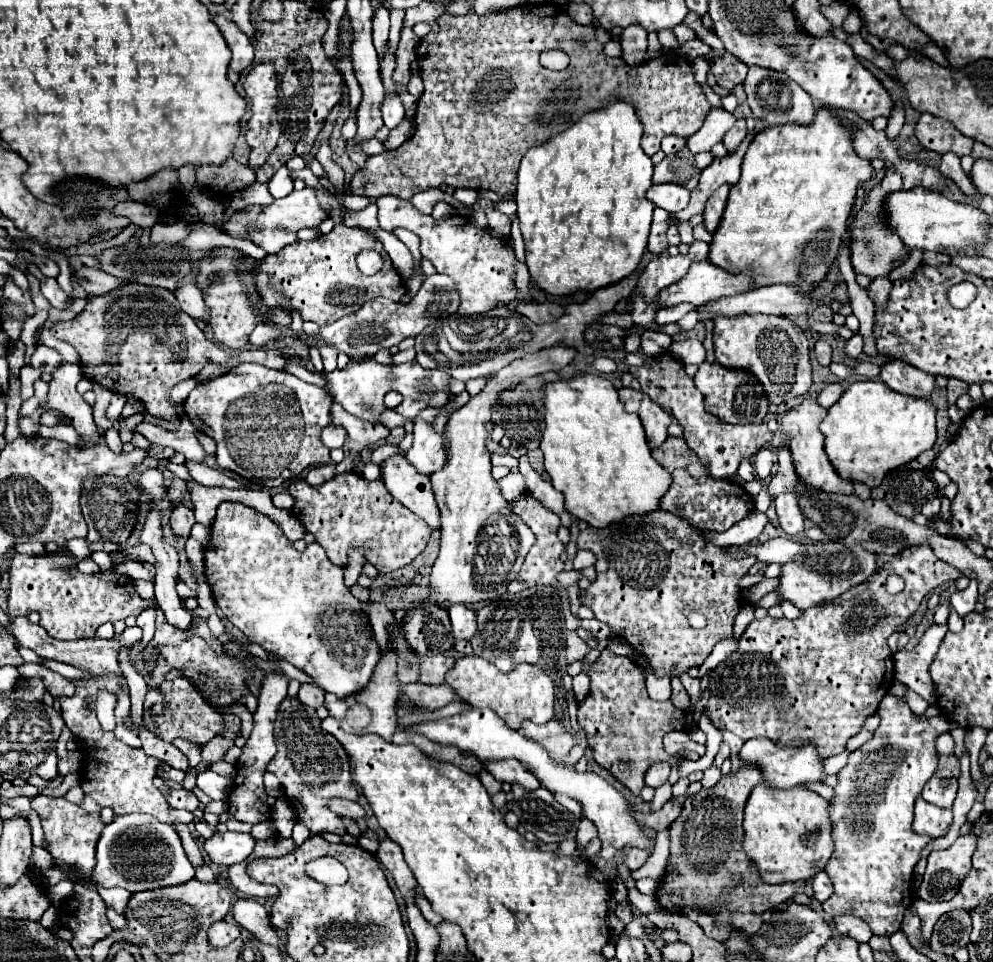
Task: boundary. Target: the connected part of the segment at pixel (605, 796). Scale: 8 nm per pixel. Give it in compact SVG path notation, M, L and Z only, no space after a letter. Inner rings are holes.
M468 708L466 712L456 714L452 718L410 726L410 730L424 734L426 738L430 738L432 742L438 742L438 744L458 746L462 752L470 752L482 762L504 760L504 758L516 758L520 762L526 762L532 768L534 776L542 782L542 786L548 788L552 794L562 792L562 794L576 798L582 804L582 816L592 820L598 828L598 838L602 842L602 848L590 860L605 875L615 874L614 878L618 877L617 868L612 865L615 865L613 858L622 846L628 844L628 846L648 848L648 850L654 848L654 842L644 836L642 824L632 818L634 810L630 808L630 804L604 778L600 778L594 772L576 772L572 766L560 766L556 760L552 760L546 754L546 750L538 742L524 738L518 730L510 730L504 724L504 720L498 718L490 708Z

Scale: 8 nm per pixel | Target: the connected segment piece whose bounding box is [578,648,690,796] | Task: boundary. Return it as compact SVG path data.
M604 648L596 662L582 660L582 672L590 676L590 692L586 694L584 702L578 708L578 724L586 732L588 746L592 748L592 758L596 764L604 766L618 782L622 782L634 796L640 796L640 790L644 788L644 774L646 770L656 762L668 762L676 764L678 758L670 756L662 748L662 738L670 730L686 730L688 728L688 714L678 710L670 700L668 702L654 702L650 700L644 684L642 670L626 656L616 656L608 648Z

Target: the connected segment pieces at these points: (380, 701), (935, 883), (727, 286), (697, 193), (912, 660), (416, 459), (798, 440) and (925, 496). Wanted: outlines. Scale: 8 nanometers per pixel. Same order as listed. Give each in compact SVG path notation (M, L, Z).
M394 648L382 652L382 658L374 670L374 678L370 678L370 686L366 686L366 690L362 690L362 694L354 694L340 699L334 694L324 693L324 706L329 715L342 720L349 721L349 725L357 735L362 734L378 734L380 738L384 738L386 742L392 740L392 734L396 732L396 700L398 700L398 690L402 688L402 684L396 678L396 658L394 658Z
M966 834L960 836L948 850L932 852L928 856L928 866L924 872L918 896L926 902L952 900L962 878L970 870L970 858L974 854L976 838Z
M702 260L690 266L688 274L682 280L678 280L678 284L662 290L662 294L654 298L652 306L656 310L672 308L682 302L692 302L694 306L702 306L722 296L742 294L754 288L750 276L752 276L750 272L742 272L734 276L728 274L726 270L720 270L718 266L712 266L708 260Z
M756 120L756 126L752 132L748 132L748 136L742 140L742 146L738 146L738 150L726 154L724 158L714 158L714 162L702 170L700 174L700 182L698 186L692 190L692 198L690 198L690 204L678 212L678 214L672 214L672 224L676 222L682 222L682 220L690 220L694 214L702 214L704 212L704 204L706 200L710 198L710 194L722 186L722 184L730 184L734 186L740 178L740 162L750 146L750 140L754 140L754 136L762 130L768 128L768 122L762 122L762 120Z
M933 624L910 652L902 650L902 652L894 654L896 680L904 682L910 690L920 694L930 704L936 702L936 696L934 696L934 684L932 684L928 666L932 664L932 660L938 652L938 646L940 646L946 632L948 632L946 624Z
M414 420L414 446L406 454L408 462L422 474L440 470L446 464L446 436L434 430L434 422Z
M804 396L800 406L792 408L788 414L782 414L782 418L780 418L780 430L784 432L784 440L790 442L790 452L794 458L796 474L800 476L800 480L806 486L810 486L814 490L834 492L834 494L854 494L854 486L836 474L834 466L830 464L830 460L824 452L824 434L818 430L818 424L824 420L824 416L826 416L826 408L818 406L816 398Z
M912 460L886 474L882 486L872 490L872 498L884 500L900 516L912 518L920 508L938 496L938 486L932 472L920 462Z

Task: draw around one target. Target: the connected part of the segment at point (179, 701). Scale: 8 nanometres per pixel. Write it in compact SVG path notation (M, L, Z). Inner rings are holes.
M176 678L174 682L160 682L158 684L158 690L162 692L164 696L164 702L162 702L162 708L164 712L160 716L156 716L152 710L148 712L156 724L156 736L164 742L172 742L176 738L184 738L188 742L194 742L196 744L205 744L210 741L216 734L222 732L224 728L224 718L212 708L208 706L200 692L186 680L186 678Z

